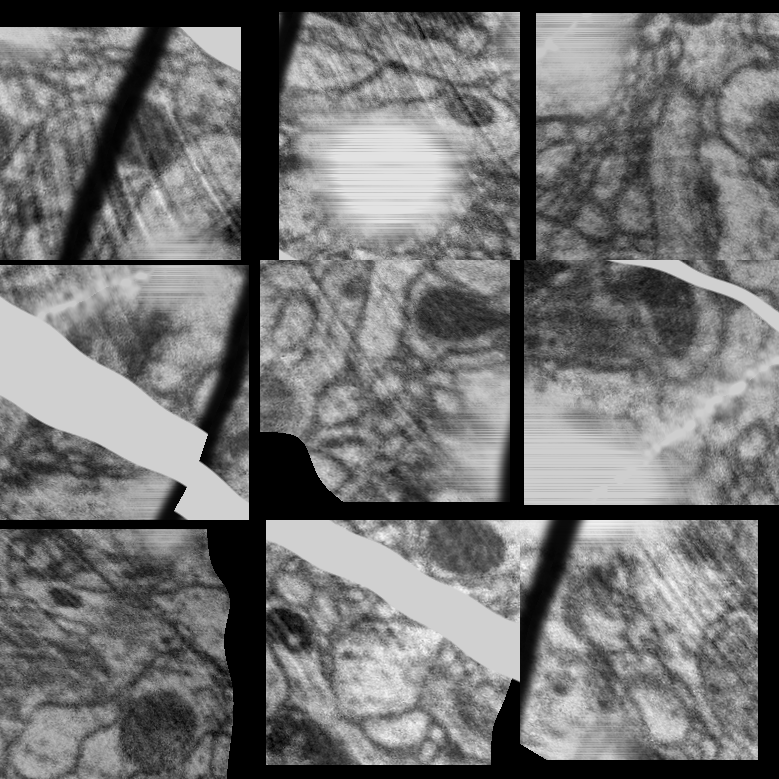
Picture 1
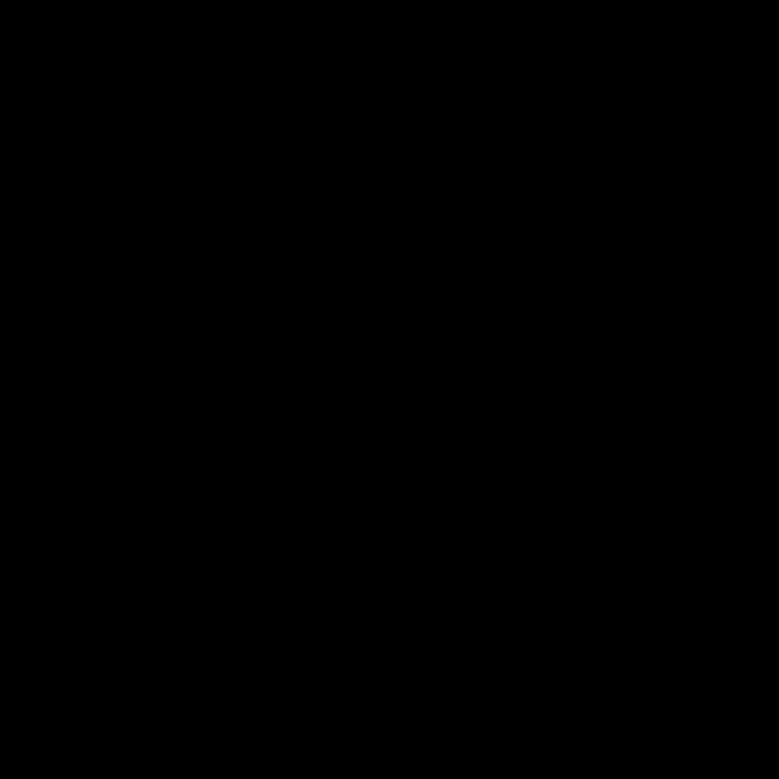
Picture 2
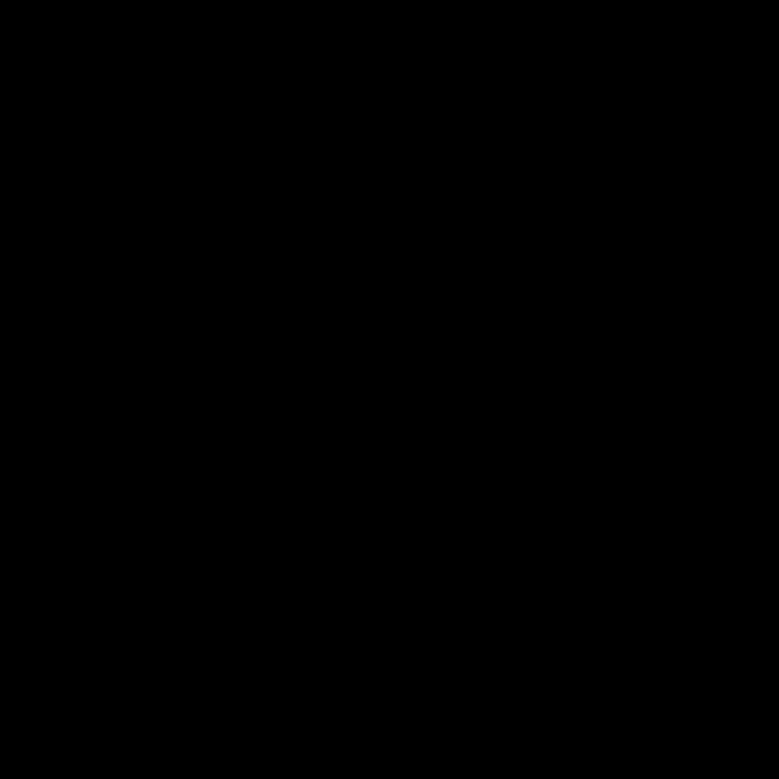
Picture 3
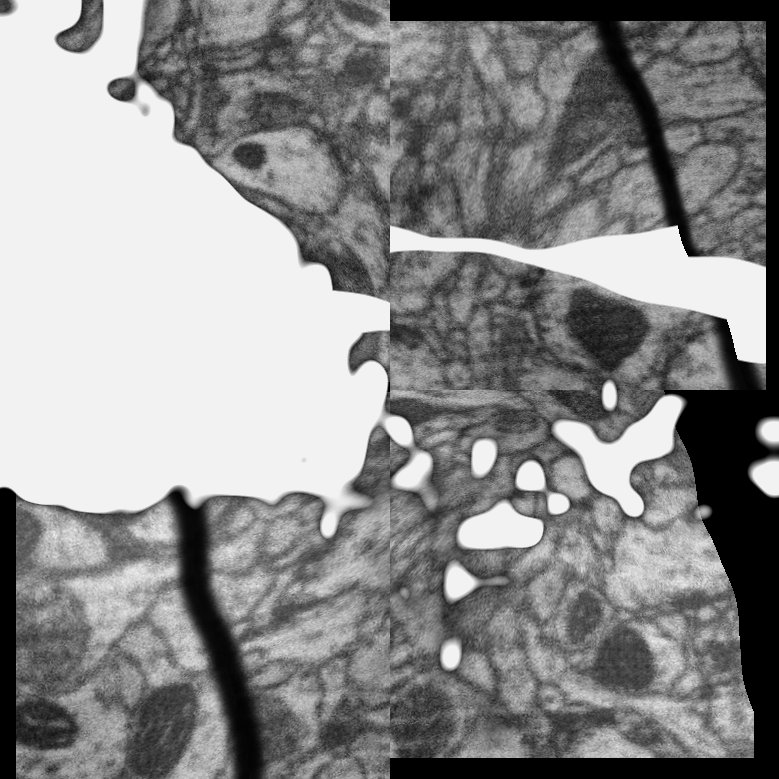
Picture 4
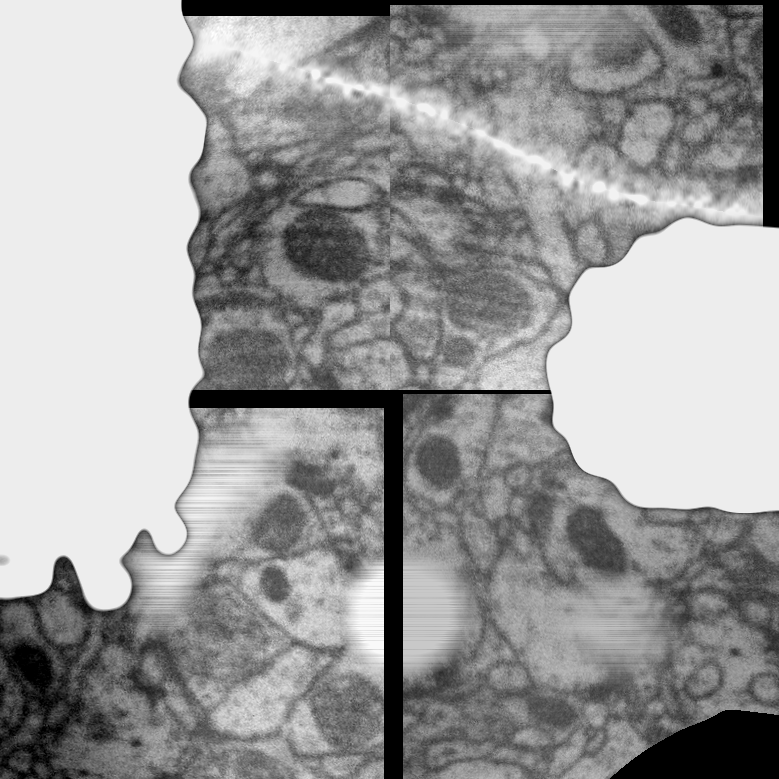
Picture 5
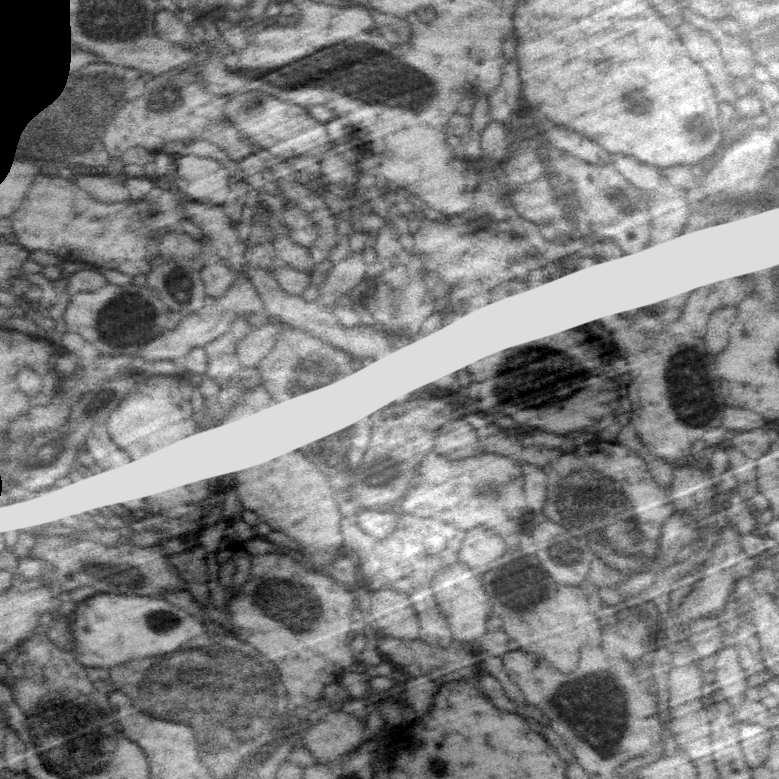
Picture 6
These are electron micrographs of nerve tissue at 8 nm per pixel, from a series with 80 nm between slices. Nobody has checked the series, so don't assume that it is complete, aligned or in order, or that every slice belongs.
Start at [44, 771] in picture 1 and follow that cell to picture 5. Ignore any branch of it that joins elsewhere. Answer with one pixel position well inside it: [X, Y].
[253, 708]

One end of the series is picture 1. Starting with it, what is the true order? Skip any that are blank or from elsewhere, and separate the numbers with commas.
1, 6, 4, 5

